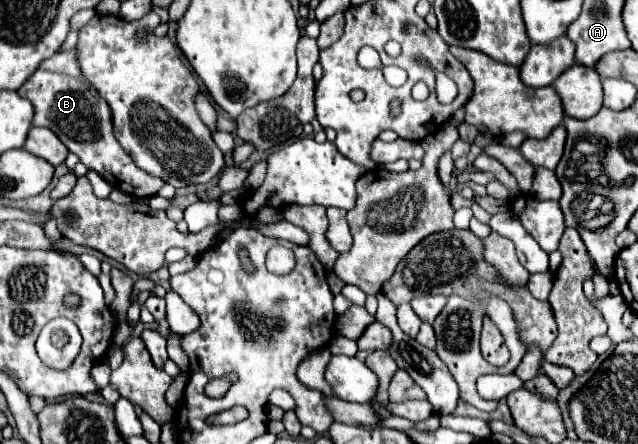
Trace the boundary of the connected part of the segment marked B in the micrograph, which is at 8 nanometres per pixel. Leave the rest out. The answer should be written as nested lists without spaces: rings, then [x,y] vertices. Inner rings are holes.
[[[77,49],[59,51],[57,55],[41,63],[41,67],[25,81],[25,85],[17,93],[29,99],[35,107],[33,125],[49,127],[53,133],[57,133],[65,147],[75,153],[87,169],[93,169],[101,177],[105,177],[111,187],[121,189],[133,197],[153,197],[165,185],[163,179],[137,169],[133,159],[115,139],[113,123],[109,121],[109,105],[105,103],[105,99],[101,99],[101,95],[97,95],[97,89],[91,87],[91,83],[81,75]]]

